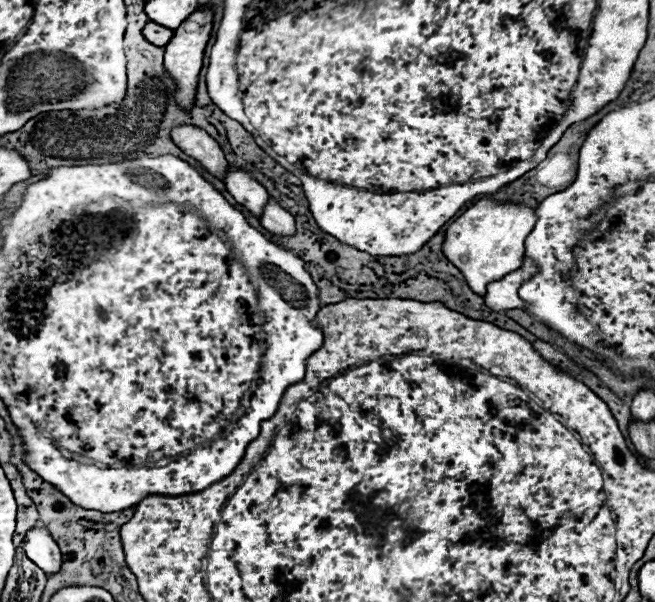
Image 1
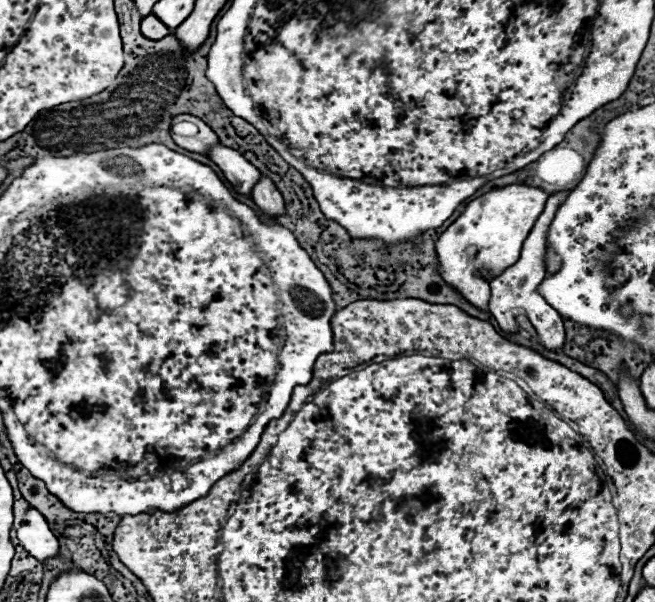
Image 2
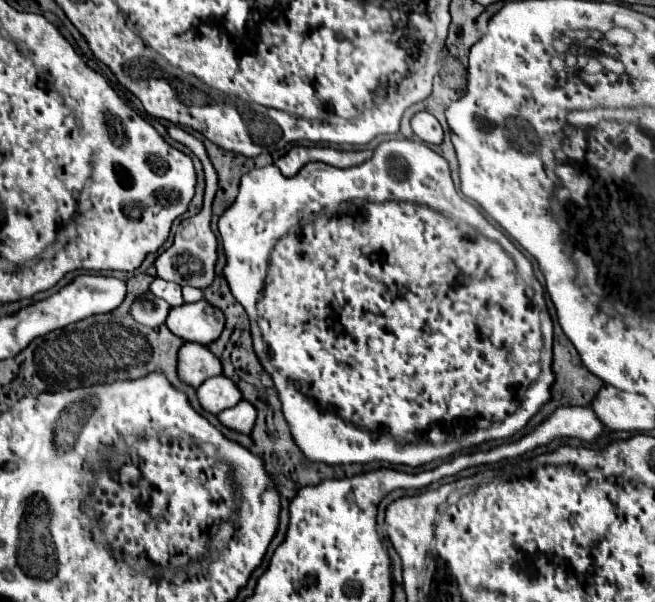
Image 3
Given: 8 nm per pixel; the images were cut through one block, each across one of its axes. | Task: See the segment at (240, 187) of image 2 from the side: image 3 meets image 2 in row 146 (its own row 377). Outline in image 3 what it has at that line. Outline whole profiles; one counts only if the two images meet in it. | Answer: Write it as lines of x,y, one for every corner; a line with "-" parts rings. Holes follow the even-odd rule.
224,374
208,378
200,388
198,388
198,400
204,410
212,414
220,414
226,408
232,408
242,400
240,388

